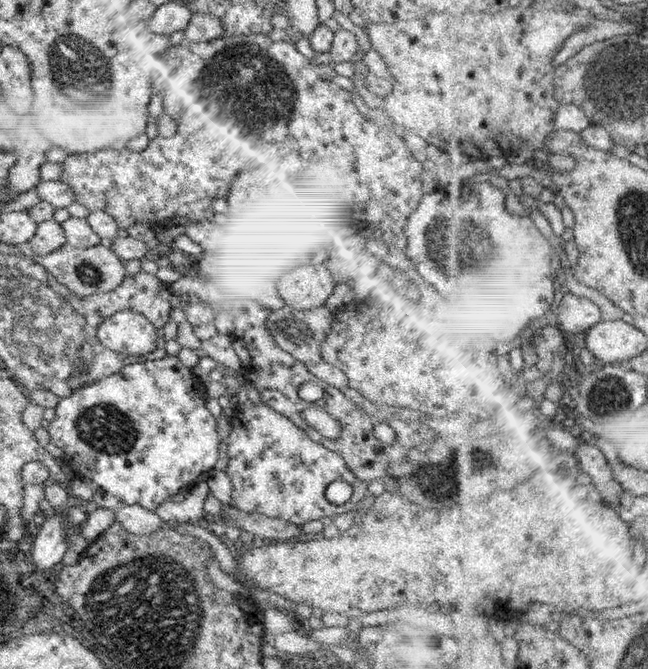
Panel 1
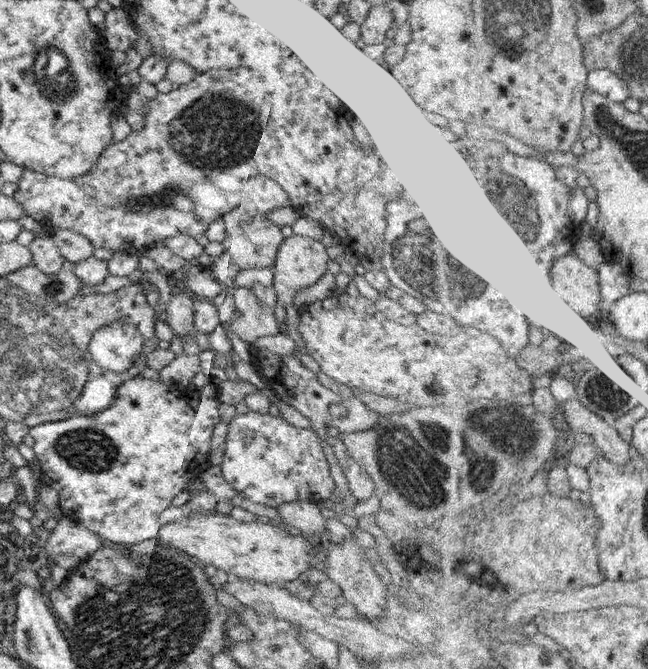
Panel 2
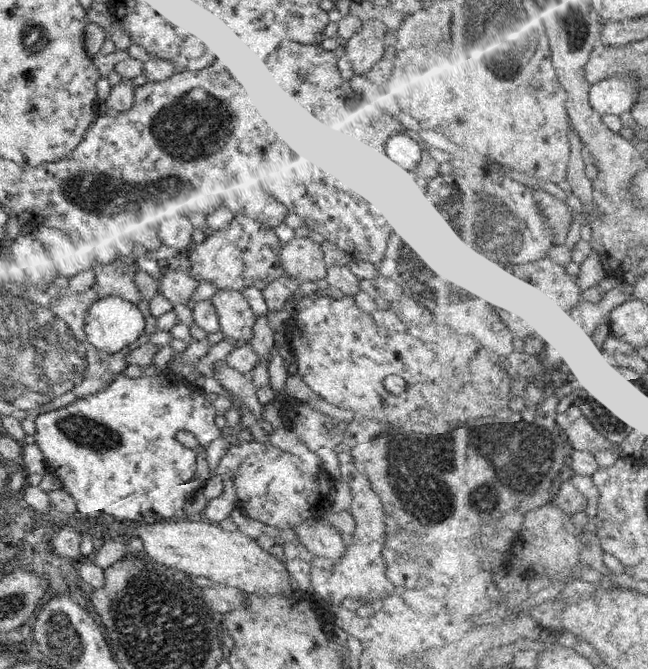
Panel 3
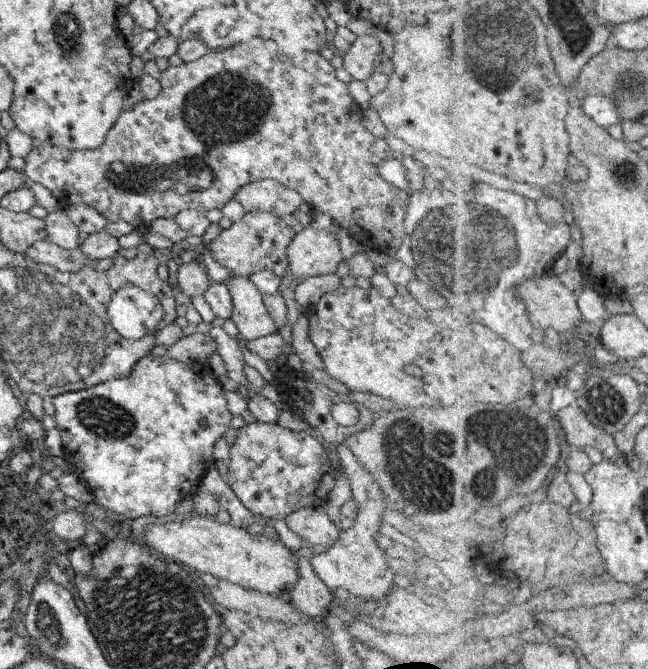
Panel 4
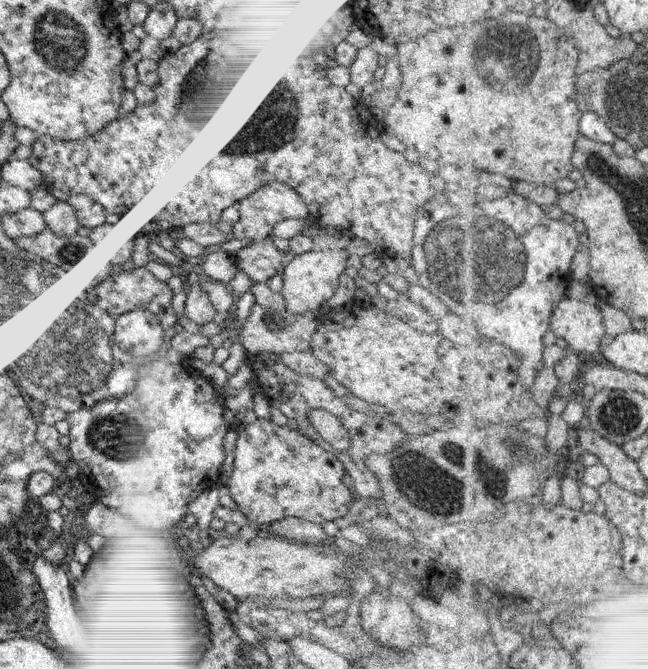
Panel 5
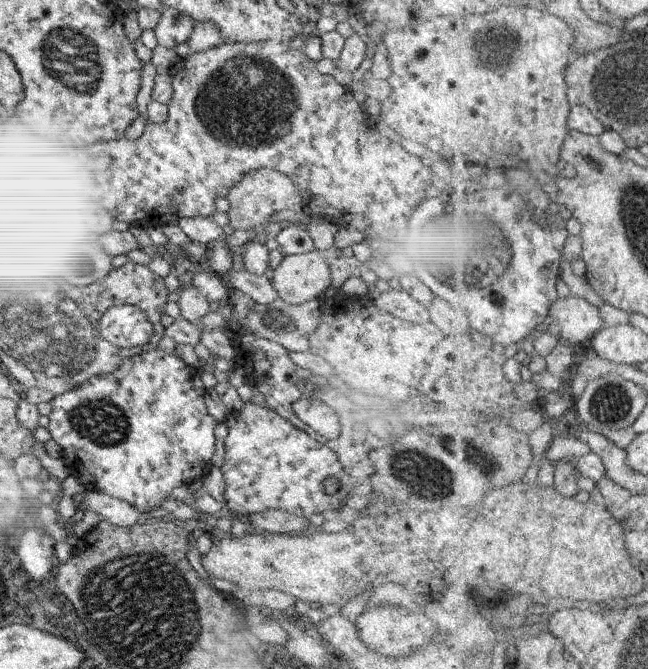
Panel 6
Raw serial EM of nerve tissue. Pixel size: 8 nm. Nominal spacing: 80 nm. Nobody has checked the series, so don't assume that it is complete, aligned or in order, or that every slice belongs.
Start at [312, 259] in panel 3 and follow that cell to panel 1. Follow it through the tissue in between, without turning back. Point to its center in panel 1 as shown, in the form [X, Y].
[306, 287]

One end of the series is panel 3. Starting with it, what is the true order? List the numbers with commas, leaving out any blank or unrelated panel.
3, 4, 2, 5, 6, 1

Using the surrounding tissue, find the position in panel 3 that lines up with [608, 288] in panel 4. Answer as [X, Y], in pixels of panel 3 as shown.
[613, 279]

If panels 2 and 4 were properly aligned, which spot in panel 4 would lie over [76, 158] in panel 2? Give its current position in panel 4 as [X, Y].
[92, 130]

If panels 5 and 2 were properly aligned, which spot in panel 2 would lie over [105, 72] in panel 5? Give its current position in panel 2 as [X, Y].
[99, 112]

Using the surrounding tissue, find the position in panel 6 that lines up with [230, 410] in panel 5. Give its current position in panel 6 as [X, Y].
[222, 401]

